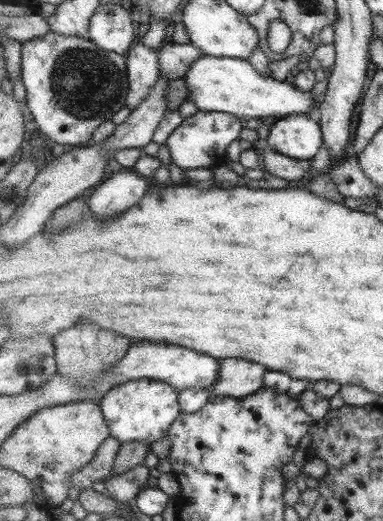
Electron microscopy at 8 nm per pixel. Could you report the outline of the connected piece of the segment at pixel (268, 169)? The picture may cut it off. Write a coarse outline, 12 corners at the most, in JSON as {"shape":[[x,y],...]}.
{"shape":[[267,147],[262,169],[297,184],[312,161],[288,157]]}

